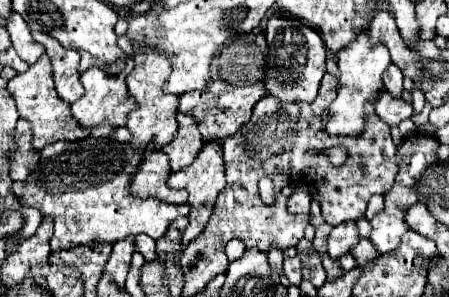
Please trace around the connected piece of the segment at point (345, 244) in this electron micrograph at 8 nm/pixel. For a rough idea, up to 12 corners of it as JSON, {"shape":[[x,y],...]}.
{"shape":[[356,222],[338,224],[328,238],[328,256],[348,254],[360,234]]}

